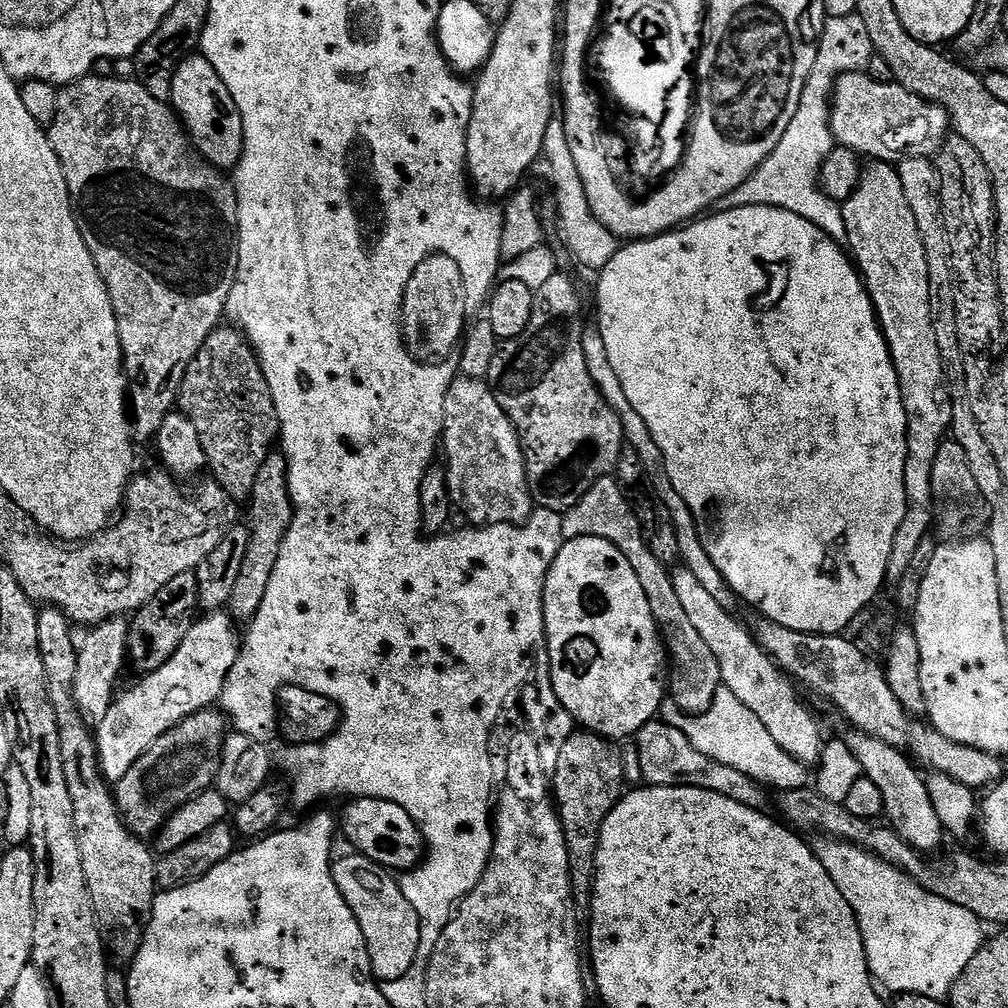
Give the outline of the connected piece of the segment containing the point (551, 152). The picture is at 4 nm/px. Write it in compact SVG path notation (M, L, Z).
M554 116L546 128L546 138L543 139L543 157L550 168L552 184L556 192L556 208L562 222L564 240L573 258L584 268L599 272L604 269L620 249L619 239L593 216L590 210L589 199L586 198L585 187L581 175L574 163L574 156L570 151L566 139L566 130L563 117Z

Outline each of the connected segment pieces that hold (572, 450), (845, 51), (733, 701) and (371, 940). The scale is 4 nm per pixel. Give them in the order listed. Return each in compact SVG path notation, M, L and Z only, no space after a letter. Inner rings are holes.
M557 274L554 278L549 278L543 286L535 289L535 293L534 314L530 314L530 326L526 326L526 330L522 330L522 334L518 334L518 338L505 340L501 343L500 349L494 354L494 362L490 362L486 383L492 389L494 398L498 398L498 406L502 406L502 410L506 410L510 422L516 428L520 444L524 448L528 490L532 494L533 505L536 508L545 508L563 514L574 507L588 493L590 486L594 486L594 482L615 473L616 463L620 460L620 451L625 451L626 441L618 414L604 401L598 386L594 386L594 382L586 370L586 354L582 354L582 338L584 337L586 321L580 317L580 304L576 301L576 292L572 289L571 282L564 277L564 274Z
M860 15L828 16L820 35L814 70L802 90L798 110L794 110L794 118L790 118L790 126L786 126L786 134L782 134L782 142L770 150L767 158L752 171L746 182L742 182L742 186L738 186L738 190L730 190L730 194L715 204L715 211L725 212L742 206L770 206L790 210L790 214L798 214L798 218L814 222L814 226L818 226L818 230L822 230L822 234L829 236L835 244L847 245L844 209L822 191L820 167L834 147L830 97L836 80L847 72L867 69L868 60L873 54L870 34L866 34L866 25Z
M720 687L714 694L710 710L700 712L697 716L689 716L671 698L665 699L662 719L670 726L677 727L693 744L694 750L722 766L741 771L767 789L776 788L780 792L789 792L809 783L809 769L790 754L786 754L786 750L782 750L782 746L778 746L778 742L770 738L770 730L766 730L766 726L758 722L757 716L748 707L742 706L742 702L738 702L738 698L734 698L728 688Z
M359 854L344 856L332 866L334 886L342 894L346 906L358 918L358 926L362 926L362 934L366 938L366 946L370 954L372 974L377 981L402 978L410 966L414 966L414 958L420 945L420 919L406 902L406 894L400 888L400 880L387 868L375 864L370 858Z

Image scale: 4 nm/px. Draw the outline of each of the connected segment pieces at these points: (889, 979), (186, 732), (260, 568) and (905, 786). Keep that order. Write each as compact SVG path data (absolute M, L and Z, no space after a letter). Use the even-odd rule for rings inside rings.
M820 838L816 844L815 859L826 866L826 874L834 878L834 886L842 890L842 898L850 902L850 910L854 910L856 920L860 924L862 942L868 959L868 971L872 973L877 985L886 987L892 994L909 992L910 994L926 994L926 998L944 1000L951 992L954 982L960 976L962 956L960 960L960 944L952 940L948 944L948 920L944 915L950 912L950 906L937 896L926 895L924 887L916 884L906 873L887 864L865 848L849 844L847 840Z
M223 711L196 712L190 718L178 722L178 726L166 730L166 734L162 734L162 738L158 738L158 742L154 742L154 746L150 746L150 750L146 750L146 754L142 754L142 758L138 758L138 762L134 762L134 766L130 766L126 778L115 781L116 805L120 811L120 816L124 819L124 825L133 835L141 838L155 837L159 833L160 827L181 806L193 800L200 793L209 791L215 785L216 772L220 769L220 754L224 745L224 738L229 731L230 724Z
M273 450L266 462L262 462L258 475L254 477L251 504L250 546L246 546L246 559L242 561L242 570L234 581L234 594L230 594L227 606L236 622L250 622L258 614L262 598L266 598L266 586L270 586L270 574L274 574L274 566L278 562L282 542L292 525L292 495L288 489L288 463L283 451Z
M852 730L849 733L846 742L854 758L858 758L861 773L870 782L874 782L874 786L878 786L878 791L882 793L887 823L917 852L935 853L932 851L946 840L946 833L938 818L938 810L934 810L934 802L930 802L928 783L923 775L920 777L921 769L894 746L873 736L867 736L864 732Z

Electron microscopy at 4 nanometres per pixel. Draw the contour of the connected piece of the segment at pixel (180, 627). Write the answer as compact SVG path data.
M195 572L177 574L170 578L154 598L135 612L131 617L128 626L128 659L127 663L132 664L140 671L140 674L147 674L166 666L172 655L182 646L182 638L190 634L192 625L198 619L200 599L198 598L198 578Z

